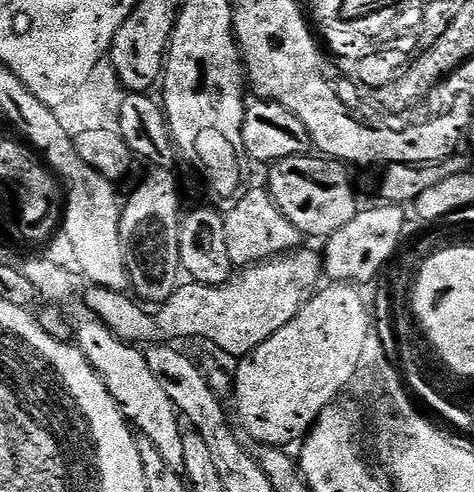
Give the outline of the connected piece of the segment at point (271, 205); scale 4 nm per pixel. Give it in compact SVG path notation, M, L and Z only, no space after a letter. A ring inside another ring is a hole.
M245 190L229 206L233 207L224 215L232 260L240 262L241 259L241 264L255 265L263 263L266 259L275 259L278 255L286 255L289 251L297 250L301 246L301 231L280 212L280 206L272 200L267 190L247 191Z

